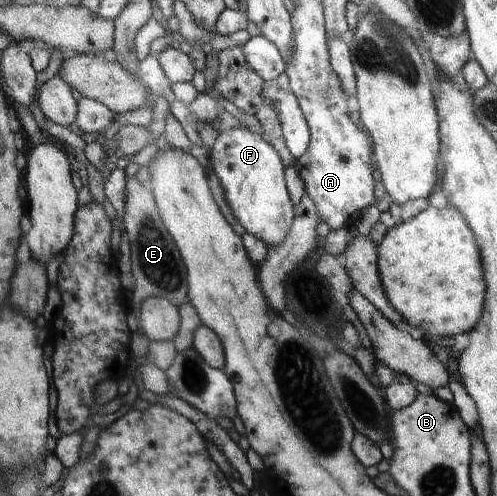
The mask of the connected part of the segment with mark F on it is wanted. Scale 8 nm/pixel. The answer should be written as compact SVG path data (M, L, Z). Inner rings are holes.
M246 126L220 131L209 150L211 170L219 178L238 223L267 247L281 245L292 227L293 211L285 189L280 153L259 133Z

